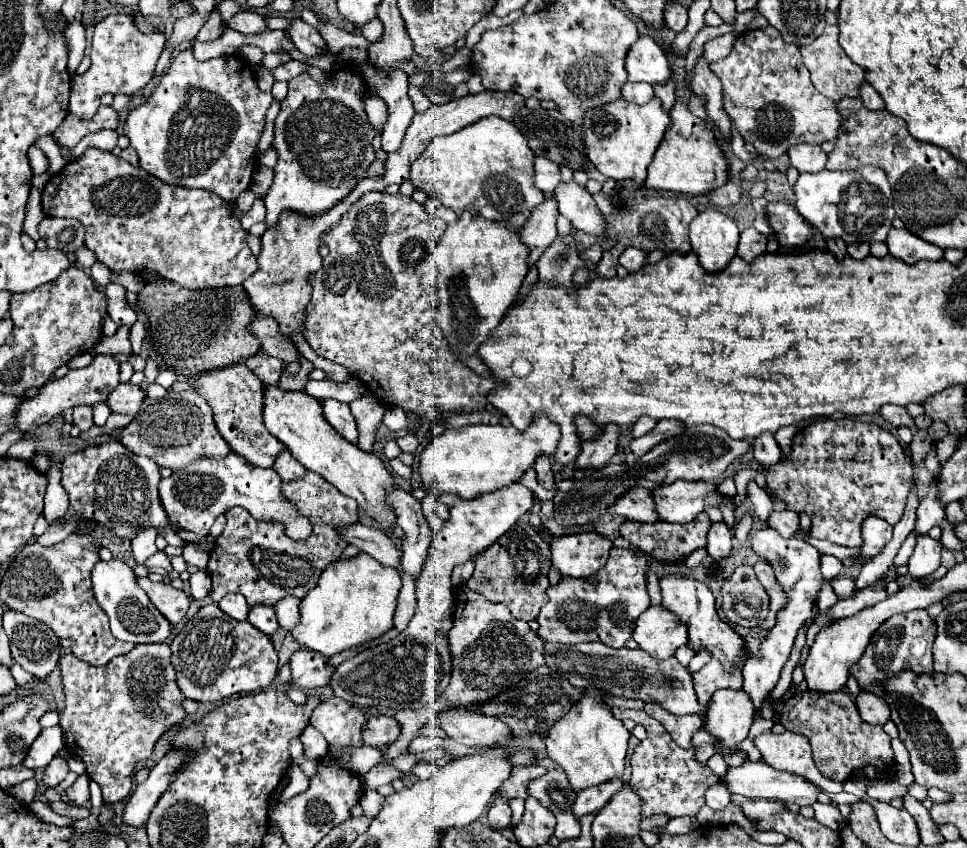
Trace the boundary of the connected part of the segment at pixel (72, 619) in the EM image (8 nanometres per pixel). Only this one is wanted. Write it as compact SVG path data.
M71 533L65 541L51 545L51 547L43 547L37 541L35 543L27 543L9 563L9 567L5 569L5 575L1 579L1 603L5 603L9 609L13 611L21 611L29 617L35 617L37 621L45 623L47 627L51 627L59 639L73 639L73 655L83 659L89 665L107 665L113 657L131 651L135 645L133 643L125 643L125 641L117 641L111 635L109 629L109 619L105 615L105 611L99 607L99 603L95 601L93 595L93 587L91 587L91 569L93 565L99 561L97 555L99 545L95 543L93 537L89 535L77 535Z

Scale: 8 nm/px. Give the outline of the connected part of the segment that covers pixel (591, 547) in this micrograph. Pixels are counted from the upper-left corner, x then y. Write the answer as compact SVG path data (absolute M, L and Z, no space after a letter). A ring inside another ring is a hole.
M597 533L563 535L551 543L553 567L563 577L585 579L597 573L605 563L613 543Z

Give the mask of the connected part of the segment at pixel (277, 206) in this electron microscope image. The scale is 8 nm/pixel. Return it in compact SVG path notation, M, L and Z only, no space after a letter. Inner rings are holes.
M351 67L335 71L333 81L325 87L319 87L309 73L289 81L289 93L275 119L273 147L279 153L279 161L273 185L265 195L267 227L275 227L283 211L295 211L305 217L321 215L341 203L357 187L357 179L365 179L369 165L375 161L375 131L367 121L363 97L363 79Z

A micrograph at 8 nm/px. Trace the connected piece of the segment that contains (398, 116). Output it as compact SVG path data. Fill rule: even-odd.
M363 63L361 75L365 81L371 81L375 93L385 99L389 107L389 121L383 129L383 151L393 153L399 149L401 139L405 135L405 129L411 123L411 117L415 115L413 103L407 95L409 89L409 77L403 71L393 71L389 77L385 77L381 71L373 69L369 63Z

